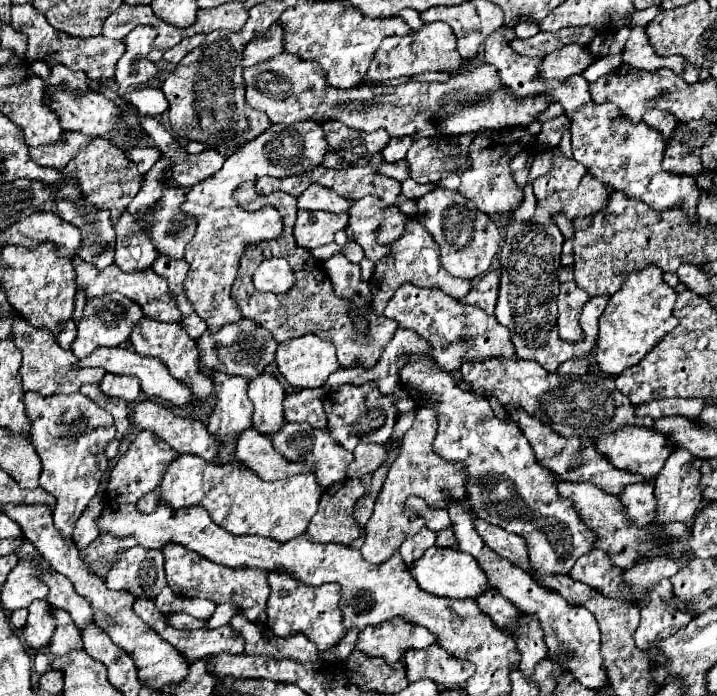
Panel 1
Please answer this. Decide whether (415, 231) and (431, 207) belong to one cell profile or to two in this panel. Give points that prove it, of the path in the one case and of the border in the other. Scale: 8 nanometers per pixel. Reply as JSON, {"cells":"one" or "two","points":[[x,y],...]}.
{"cells":"two","points":[[416,217],[430,232],[435,242],[437,242],[440,248],[442,267],[451,276],[456,276],[458,279],[475,280]]}

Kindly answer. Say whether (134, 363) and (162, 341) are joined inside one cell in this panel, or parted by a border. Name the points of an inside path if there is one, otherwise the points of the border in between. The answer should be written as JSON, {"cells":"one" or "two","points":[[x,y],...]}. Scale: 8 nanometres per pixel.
{"cells":"two","points":[[130,347],[143,356],[152,356],[165,363],[169,372],[177,380],[191,387],[193,396],[197,398],[198,402]]}

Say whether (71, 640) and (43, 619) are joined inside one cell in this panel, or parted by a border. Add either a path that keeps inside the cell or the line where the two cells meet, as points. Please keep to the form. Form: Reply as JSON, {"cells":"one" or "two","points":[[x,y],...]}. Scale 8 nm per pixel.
{"cells":"two","points":[[47,651],[56,628],[56,620],[54,619],[53,613],[51,611],[52,609]]}

